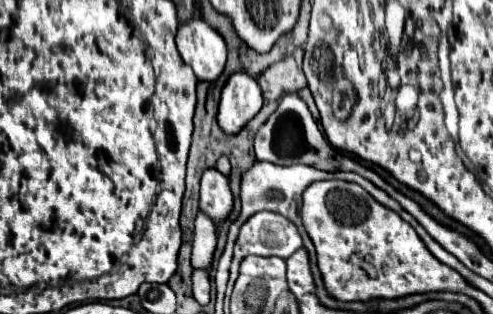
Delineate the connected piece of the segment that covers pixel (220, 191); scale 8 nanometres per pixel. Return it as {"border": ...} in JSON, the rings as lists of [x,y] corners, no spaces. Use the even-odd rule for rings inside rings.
{"border":[[[207,169],[201,177],[201,211],[205,211],[215,223],[229,217],[233,209],[233,195],[229,179],[217,169]]]}

